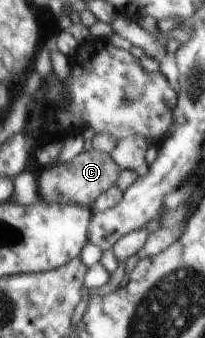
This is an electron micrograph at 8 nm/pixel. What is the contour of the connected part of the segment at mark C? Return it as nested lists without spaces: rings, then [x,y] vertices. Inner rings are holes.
[[[96,149],[81,152],[73,160],[52,166],[40,174],[40,196],[42,201],[56,204],[74,204],[89,207],[102,194],[116,185],[121,168],[108,152]]]

